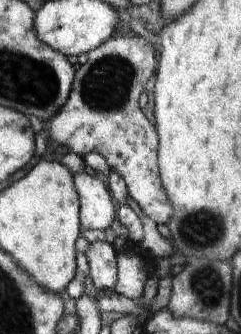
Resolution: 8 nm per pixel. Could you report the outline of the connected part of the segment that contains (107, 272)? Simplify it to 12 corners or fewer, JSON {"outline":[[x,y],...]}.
{"outline":[[109,242],[89,243],[85,253],[99,297],[114,292],[117,251]]}

